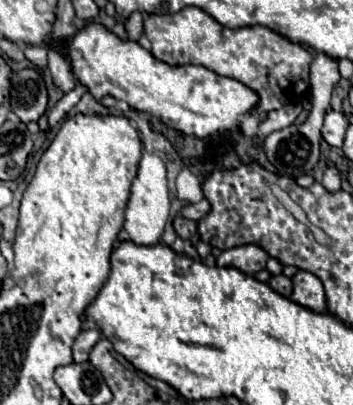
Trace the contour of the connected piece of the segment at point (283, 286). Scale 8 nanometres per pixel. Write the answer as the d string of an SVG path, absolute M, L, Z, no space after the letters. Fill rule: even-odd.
M272 275L270 281L268 281L268 285L270 285L276 293L280 293L280 295L284 295L284 297L290 297L290 295L292 295L292 281L290 281L288 277L284 277L284 275Z

